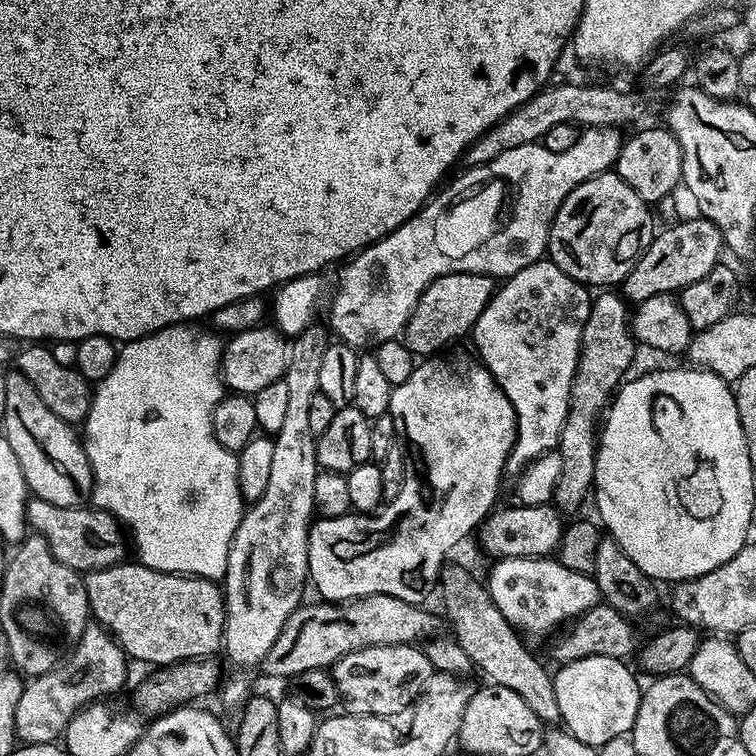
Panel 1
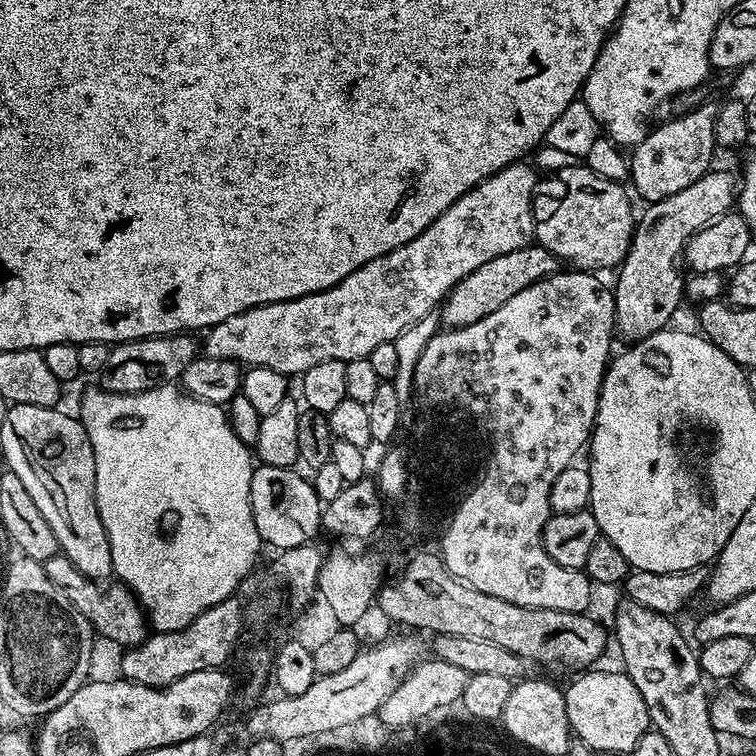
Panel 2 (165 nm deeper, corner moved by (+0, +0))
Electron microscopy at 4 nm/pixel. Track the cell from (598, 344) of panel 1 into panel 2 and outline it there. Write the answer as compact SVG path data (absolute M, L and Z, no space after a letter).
M710 170L698 182L686 186L686 190L678 190L670 198L653 200L647 205L644 213L639 213L632 229L632 241L628 247L628 252L624 256L624 261L618 265L615 273L616 284L612 288L614 298L614 314L616 315L616 332L624 342L635 342L645 340L650 334L665 331L672 320L672 315L676 312L680 300L685 299L685 273L680 273L682 269L682 257L684 255L684 245L688 239L699 228L705 228L712 220L717 220L719 216L725 216L727 212L733 211L734 201L738 196L738 180L728 172L716 172Z

